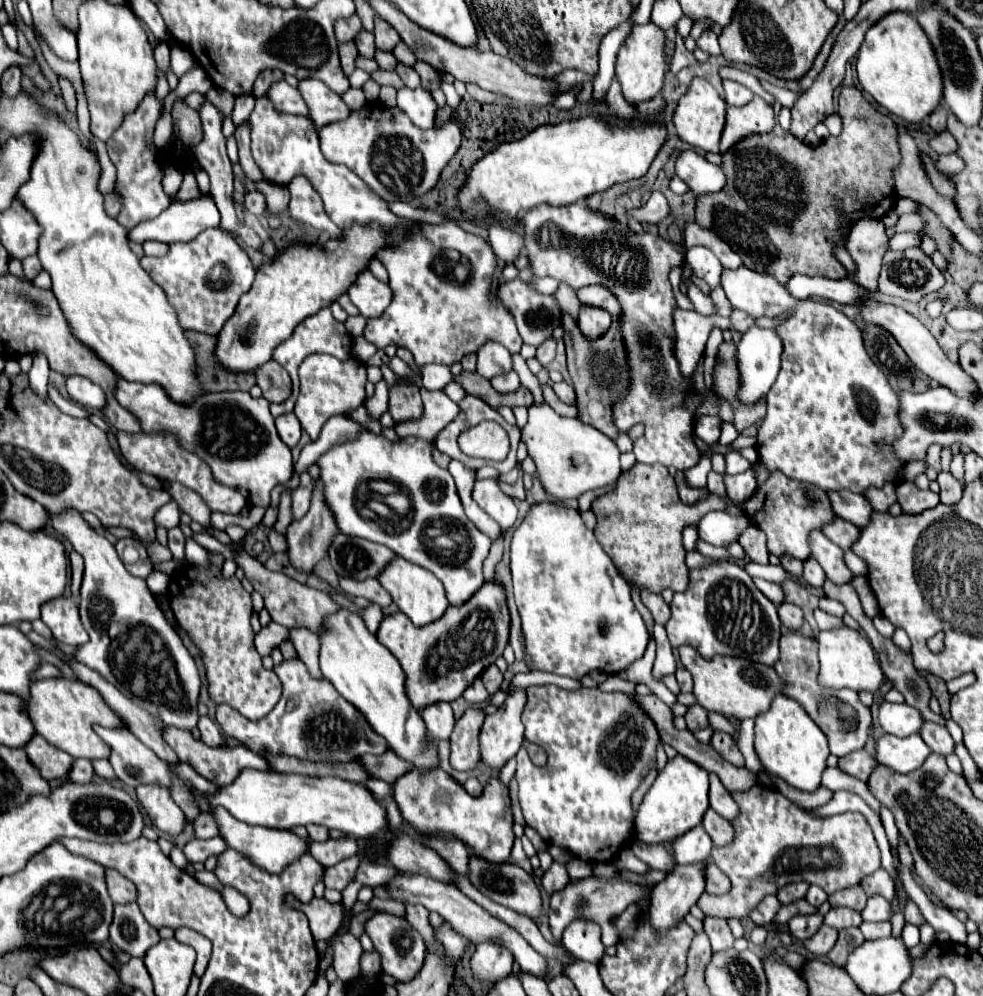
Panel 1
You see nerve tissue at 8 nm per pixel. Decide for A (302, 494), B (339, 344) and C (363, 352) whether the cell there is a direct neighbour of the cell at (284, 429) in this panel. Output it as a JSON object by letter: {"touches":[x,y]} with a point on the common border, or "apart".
{"A":"apart","B":{"touches":[283,413]},"C":"apart"}

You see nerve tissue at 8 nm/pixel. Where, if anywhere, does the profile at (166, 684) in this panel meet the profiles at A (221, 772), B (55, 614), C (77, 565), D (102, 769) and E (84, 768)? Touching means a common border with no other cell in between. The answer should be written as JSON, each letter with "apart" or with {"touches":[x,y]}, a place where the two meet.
{"A":{"touches":[178,727]},"B":{"touches":[83,625]},"C":{"touches":[83,570]},"D":"apart","E":"apart"}

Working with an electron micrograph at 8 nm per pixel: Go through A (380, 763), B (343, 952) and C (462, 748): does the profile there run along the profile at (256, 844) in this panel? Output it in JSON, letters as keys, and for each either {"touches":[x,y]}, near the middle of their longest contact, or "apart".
{"A":"apart","B":"apart","C":"apart"}

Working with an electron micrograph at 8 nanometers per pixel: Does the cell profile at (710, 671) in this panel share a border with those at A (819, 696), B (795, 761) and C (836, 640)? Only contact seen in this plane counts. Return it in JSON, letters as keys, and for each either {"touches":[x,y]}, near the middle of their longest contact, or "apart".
{"A":{"touches":[779,677]},"B":{"touches":[769,704]},"C":"apart"}

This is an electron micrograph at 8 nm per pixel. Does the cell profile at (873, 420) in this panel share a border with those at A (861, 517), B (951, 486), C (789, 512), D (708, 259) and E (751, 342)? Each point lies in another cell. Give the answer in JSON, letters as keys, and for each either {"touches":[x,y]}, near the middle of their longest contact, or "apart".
{"A":{"touches":[846,489]},"B":"apart","C":{"touches":[800,481]},"D":{"touches":[720,277]},"E":{"touches":[780,361]}}

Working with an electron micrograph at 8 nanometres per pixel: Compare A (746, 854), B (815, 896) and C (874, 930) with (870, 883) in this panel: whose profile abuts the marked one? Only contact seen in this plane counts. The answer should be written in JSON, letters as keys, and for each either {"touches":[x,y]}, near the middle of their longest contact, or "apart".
{"A":{"touches":[868,875]},"B":"apart","C":"apart"}

